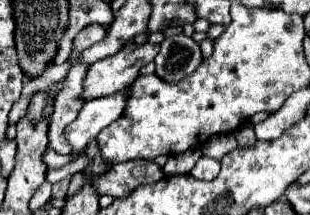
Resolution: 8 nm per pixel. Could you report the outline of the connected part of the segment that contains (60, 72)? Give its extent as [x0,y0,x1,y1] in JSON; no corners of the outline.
[21,62,71,97]

